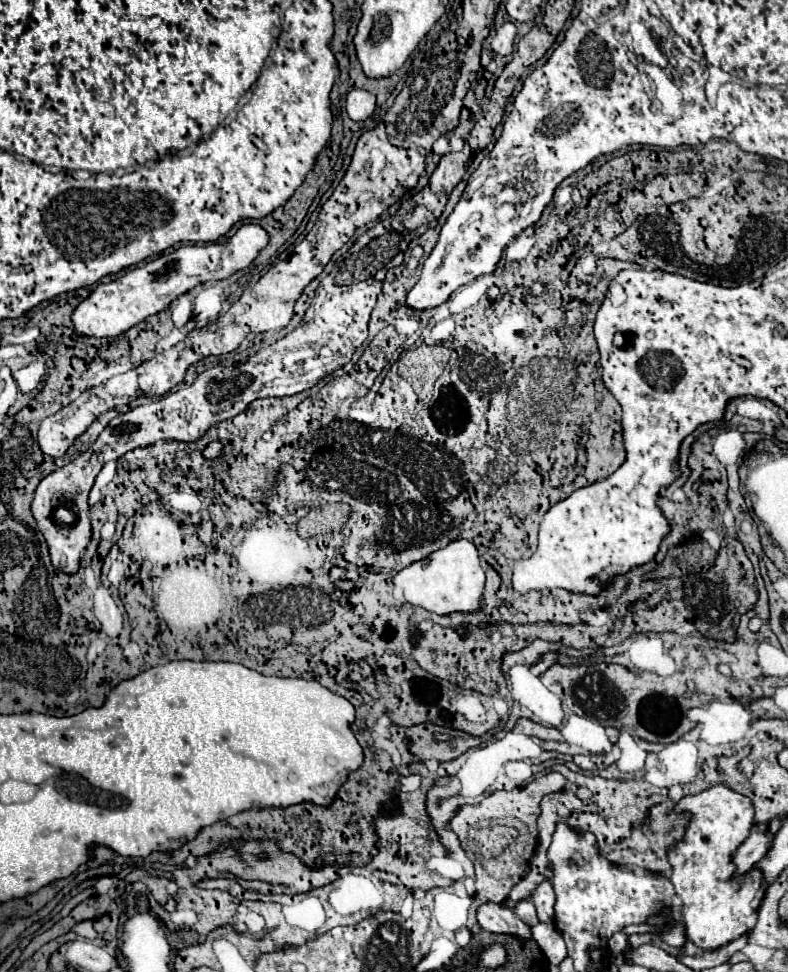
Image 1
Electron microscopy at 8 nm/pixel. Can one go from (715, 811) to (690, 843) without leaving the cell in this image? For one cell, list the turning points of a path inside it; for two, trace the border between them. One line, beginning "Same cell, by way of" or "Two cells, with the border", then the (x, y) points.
Same cell, by way of (696, 821)

